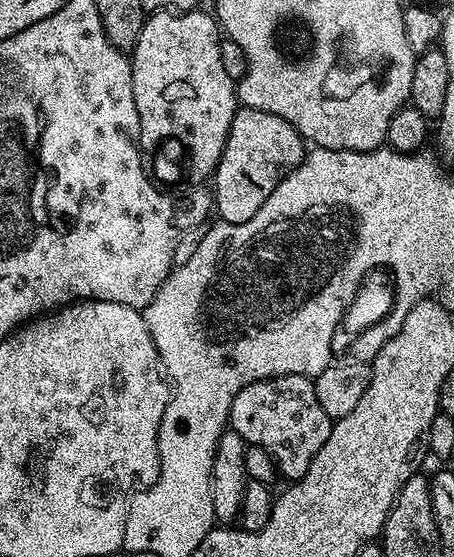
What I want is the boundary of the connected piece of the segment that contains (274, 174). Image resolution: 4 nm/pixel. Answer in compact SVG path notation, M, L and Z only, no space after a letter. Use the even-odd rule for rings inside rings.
M236 107L225 150L213 177L213 208L224 224L249 222L273 194L273 190L303 161L305 141L299 132L277 114Z

